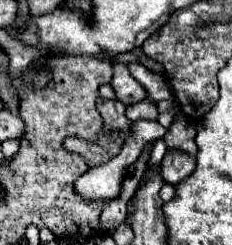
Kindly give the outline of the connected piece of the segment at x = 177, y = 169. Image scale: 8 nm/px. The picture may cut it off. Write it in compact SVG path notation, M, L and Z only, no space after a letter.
M167 151L159 165L159 173L161 173L163 181L169 185L181 183L193 171L195 171L195 157L191 157L187 153L179 153L179 151Z

